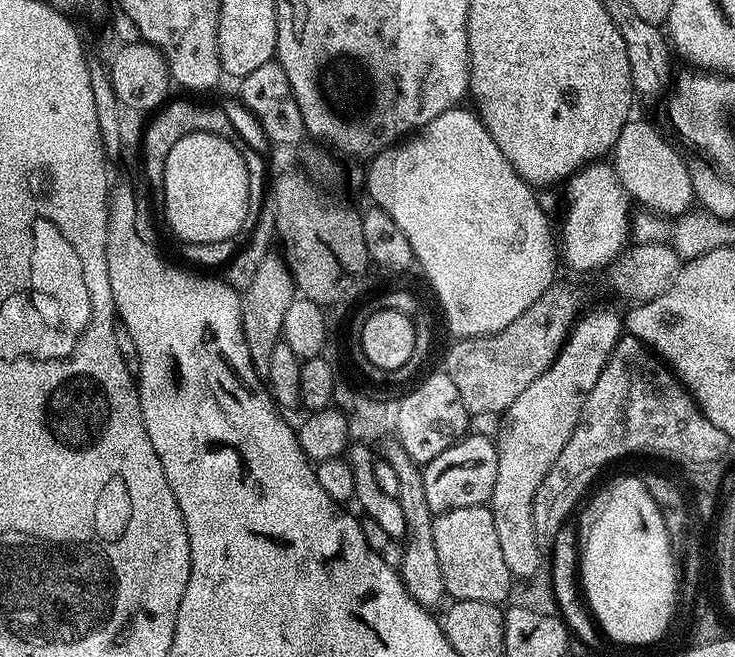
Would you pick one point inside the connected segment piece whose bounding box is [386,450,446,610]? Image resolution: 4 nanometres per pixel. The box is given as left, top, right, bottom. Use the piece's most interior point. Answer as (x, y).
(418, 567)

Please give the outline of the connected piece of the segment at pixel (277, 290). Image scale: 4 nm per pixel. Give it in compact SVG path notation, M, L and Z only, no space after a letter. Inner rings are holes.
M270 254L262 262L262 266L258 266L254 282L240 297L242 334L246 338L246 350L250 350L250 362L256 375L261 378L267 377L270 370L270 353L274 351L276 344L281 343L286 310L292 299L294 299L294 285L287 265L279 255Z

